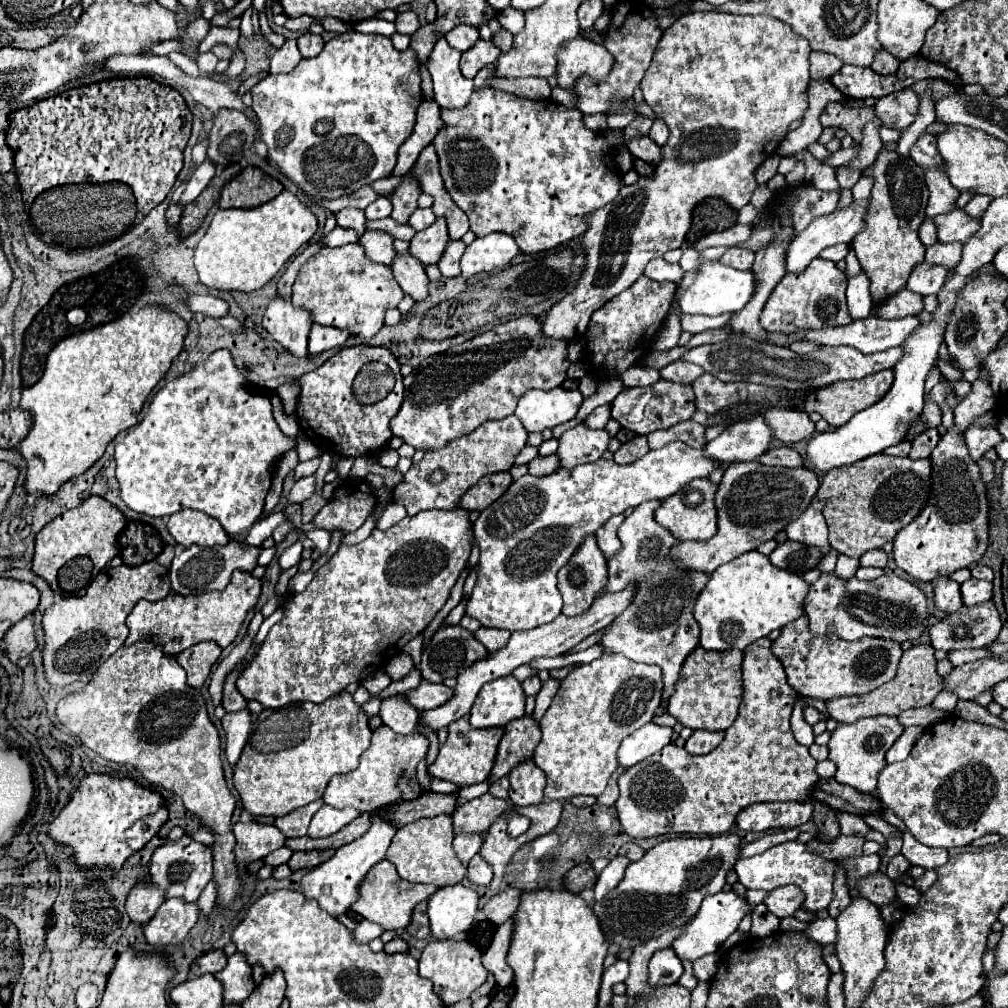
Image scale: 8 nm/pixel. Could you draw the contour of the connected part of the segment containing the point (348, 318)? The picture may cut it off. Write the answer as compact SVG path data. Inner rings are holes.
M346 244L340 248L320 248L308 262L300 268L296 282L292 286L292 304L298 308L304 308L310 312L312 322L324 324L324 326L334 326L348 330L352 336L362 336L362 338L372 338L380 332L384 326L384 314L390 308L396 308L404 298L402 288L398 286L390 266L376 264L372 262L366 254L364 248L356 244Z

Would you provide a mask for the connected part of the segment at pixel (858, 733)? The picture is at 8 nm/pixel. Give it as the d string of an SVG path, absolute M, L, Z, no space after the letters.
M872 716L872 718L860 718L852 724L838 724L836 730L830 734L828 742L828 758L838 766L834 778L840 784L848 784L856 788L862 794L874 794L878 774L886 766L886 752L888 748L900 738L904 732L904 726L898 722L896 716Z

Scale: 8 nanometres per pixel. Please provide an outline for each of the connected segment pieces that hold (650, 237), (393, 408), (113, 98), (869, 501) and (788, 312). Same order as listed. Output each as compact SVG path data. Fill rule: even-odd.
M716 10L688 12L664 30L652 64L640 84L646 104L670 128L668 144L662 146L664 158L656 166L656 174L652 178L640 178L638 184L624 186L612 204L588 216L588 232L582 236L582 246L588 260L586 270L582 272L576 290L546 312L542 322L542 332L546 338L566 342L582 338L588 330L592 312L632 286L652 258L684 244L692 208L700 200L716 196L732 204L736 210L750 202L756 188L756 168L766 158L776 154L776 148L788 134L788 126L802 118L808 108L806 88L810 82L810 52L812 48L808 40L792 32L788 24L780 24L780 20L772 20L768 16L734 16Z
M374 346L342 348L328 362L324 362L318 370L304 374L298 382L302 386L302 392L298 398L296 416L298 416L304 436L308 436L308 440L312 444L316 444L320 448L320 452L328 452L332 456L340 454L340 456L350 456L350 458L376 456L376 452L380 452L384 448L384 444L392 438L388 422L400 410L404 390L402 390L400 364L396 362L396 358L390 354L388 348L374 348ZM372 360L380 360L394 370L396 386L384 400L364 406L364 404L356 402L356 398L352 396L352 380L354 380L356 372L366 362L372 362Z
M142 76L112 78L64 90L58 96L36 102L34 106L10 112L8 120L10 126L6 130L6 142L14 150L14 166L26 212L30 210L34 198L52 186L80 182L102 184L116 180L132 188L138 206L136 222L140 222L154 206L158 206L166 198L176 182L178 172L182 170L182 152L190 138L192 112L176 90Z
M874 454L856 464L824 474L816 498L826 498L822 514L830 530L830 546L850 558L894 540L896 532L914 520L930 492L930 460L894 458Z
M822 258L812 260L812 264L804 272L800 272L798 276L786 274L774 288L760 316L762 328L766 332L796 334L800 330L820 330L820 328L850 324L852 316L848 314L844 284L846 284L846 274L838 270L836 264Z

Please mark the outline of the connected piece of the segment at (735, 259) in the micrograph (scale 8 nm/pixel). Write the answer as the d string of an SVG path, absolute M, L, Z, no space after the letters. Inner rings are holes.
M728 248L720 258L720 262L738 270L750 270L754 264L754 252L742 248Z

